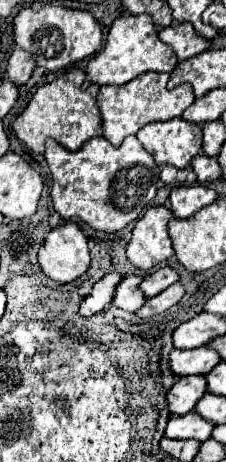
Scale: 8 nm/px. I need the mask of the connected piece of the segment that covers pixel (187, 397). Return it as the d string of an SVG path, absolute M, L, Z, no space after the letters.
M181 376L167 392L167 408L171 414L181 416L193 410L197 400L207 392L203 376Z

